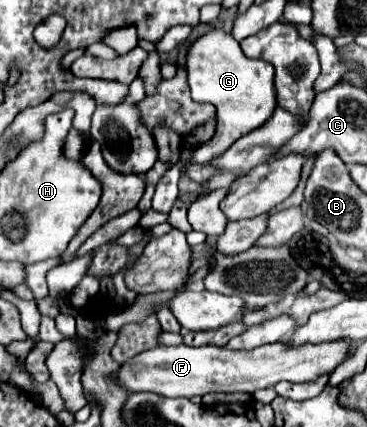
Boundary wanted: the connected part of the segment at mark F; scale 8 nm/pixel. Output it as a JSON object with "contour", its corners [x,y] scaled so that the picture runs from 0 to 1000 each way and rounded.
{"contour":[[[918,794],[896,803],[826,803],[782,808],[749,799],[684,822],[619,822],[613,813],[422,813],[422,822],[395,822],[368,841],[330,855],[319,878],[324,897],[346,916],[411,916],[455,930],[531,930],[564,920],[695,920],[700,911],[744,906],[760,892],[837,897],[875,878],[902,874],[929,855],[956,827],[951,794]]]}

